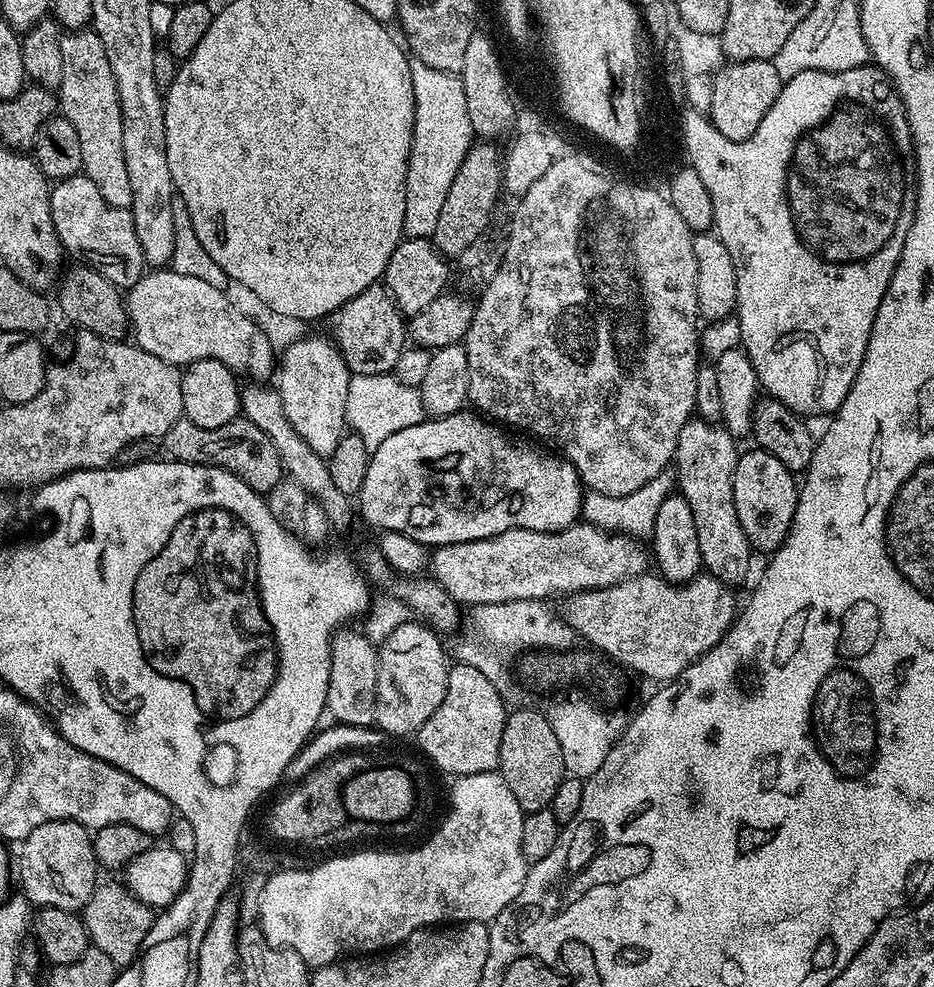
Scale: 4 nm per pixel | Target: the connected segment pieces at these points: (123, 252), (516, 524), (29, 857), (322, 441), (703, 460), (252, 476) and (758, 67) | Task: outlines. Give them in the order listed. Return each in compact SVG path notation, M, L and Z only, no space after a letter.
M83 174L55 181L50 188L50 214L54 230L69 253L81 256L83 263L121 290L133 288L146 271L134 218L129 209L110 206L98 186Z
M461 410L450 414L449 416L438 416L435 418L425 418L420 424L409 426L405 429L398 430L397 433L391 434L390 437L386 438L384 442L376 450L370 453L368 457L368 469L366 470L366 478L362 482L360 491L358 493L358 516L365 520L370 527L376 528L375 530L383 530L385 532L401 532L406 534L412 540L417 540L418 543L425 546L439 546L441 544L461 544L462 542L474 542L475 540L481 540L482 538L490 538L491 536L497 536L502 534L506 530L514 530L515 528L525 528L526 530L538 530L539 532L557 532L563 528L568 528L571 524L577 523L581 519L581 499L582 499L582 485L580 483L580 475L576 473L576 468L565 460L563 455L555 454L556 456L547 456L544 452L539 452L536 448L527 448L524 444L515 444L510 437L507 436L495 423L489 422L483 415L477 414L472 410Z
M73 820L42 822L25 840L19 841L20 888L29 905L79 913L90 902L98 883L98 865L92 832Z
M327 335L324 336L304 336L294 341L284 356L282 352L278 360L278 391L290 426L298 430L314 454L326 458L334 454L334 446L338 446L346 431L346 392L353 375L348 371L340 349Z
M699 418L690 419L686 426L682 426L674 457L674 480L679 495L690 502L690 514L694 514L701 565L707 575L718 578L723 584L736 586L752 564L754 549L742 530L742 522L738 522L738 510L734 510L732 475L736 469L738 447L731 434L720 426Z
M243 416L236 417L223 426L211 430L200 427L190 422L189 419L181 417L170 430L162 437L162 448L169 457L184 463L214 465L215 468L226 468L234 473L236 477L242 478L244 482L256 492L266 494L272 488L281 483L284 471L281 459L274 449L270 438L258 426L245 419Z
M738 60L725 65L720 73L712 76L714 95L706 115L722 138L742 142L758 130L758 122L762 122L762 118L766 118L766 110L774 106L782 81L771 60Z

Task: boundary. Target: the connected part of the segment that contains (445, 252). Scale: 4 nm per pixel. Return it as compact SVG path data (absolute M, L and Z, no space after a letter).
M473 143L446 194L446 203L442 205L438 222L434 226L434 234L430 238L433 246L445 258L459 258L462 250L467 250L479 236L489 231L488 223L492 220L496 203L499 202L500 196L502 197L504 183L502 152L492 144L495 143Z

